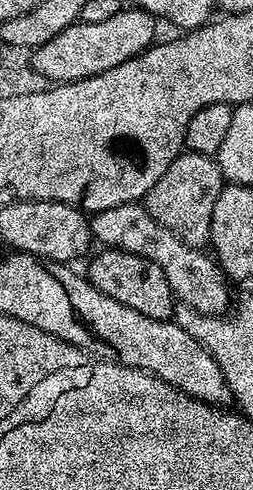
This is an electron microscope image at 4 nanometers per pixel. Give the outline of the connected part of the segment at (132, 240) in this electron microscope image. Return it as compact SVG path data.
M128 202L119 204L119 208L98 210L89 218L89 231L98 243L101 241L102 247L126 250L135 256L143 256L143 260L151 260L151 264L159 264L163 276L167 276L167 284L171 284L174 299L180 305L190 306L200 314L219 315L230 309L230 283L216 261L204 249L183 244L179 236L167 232L163 224L147 213L144 205Z

